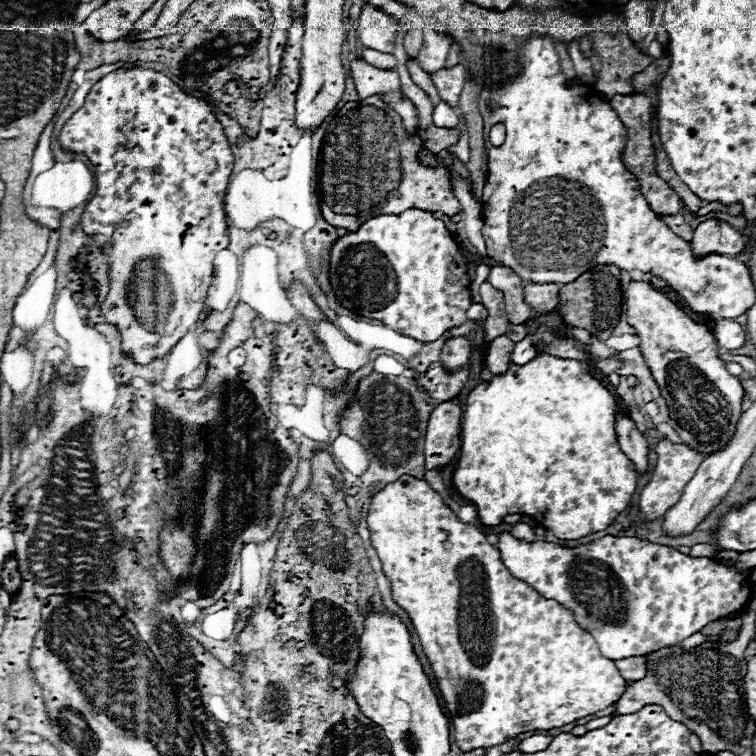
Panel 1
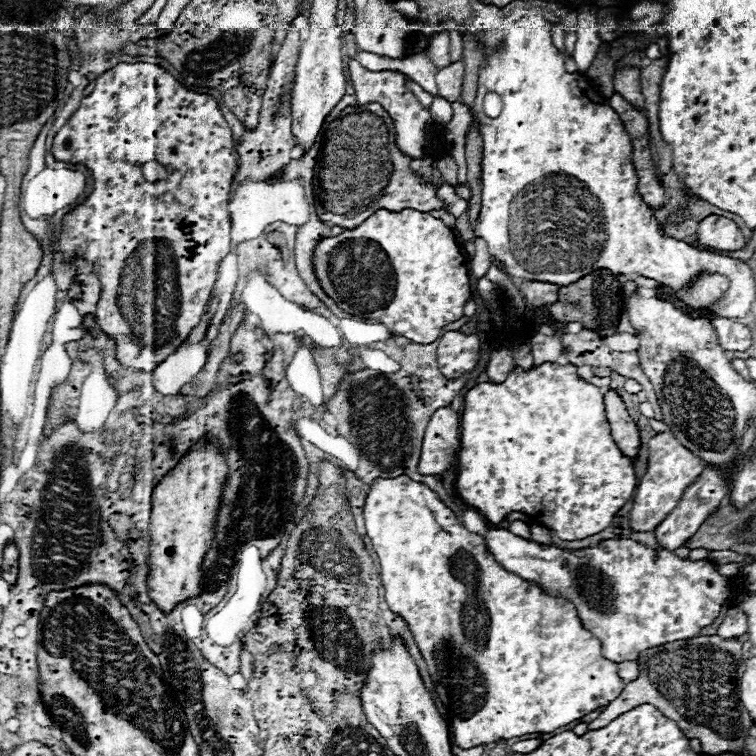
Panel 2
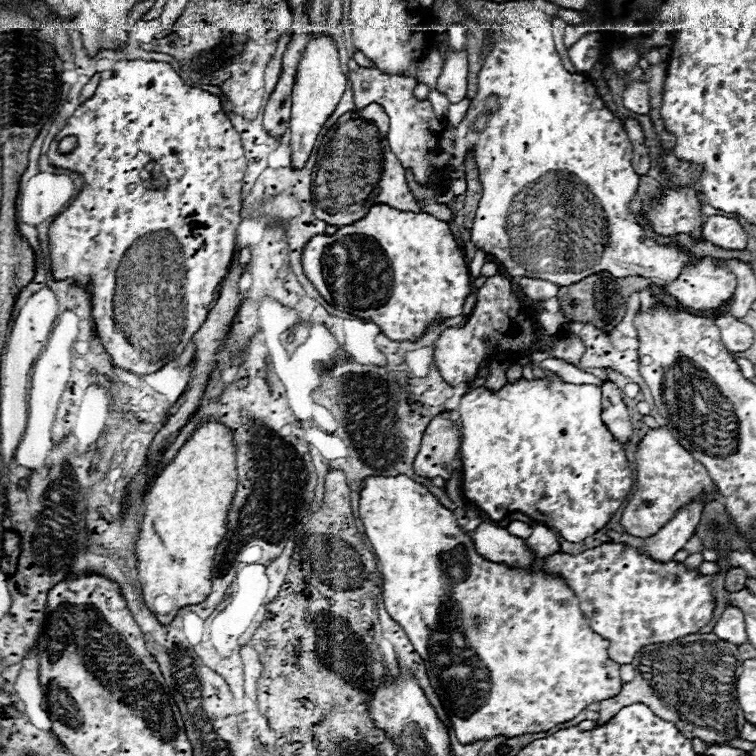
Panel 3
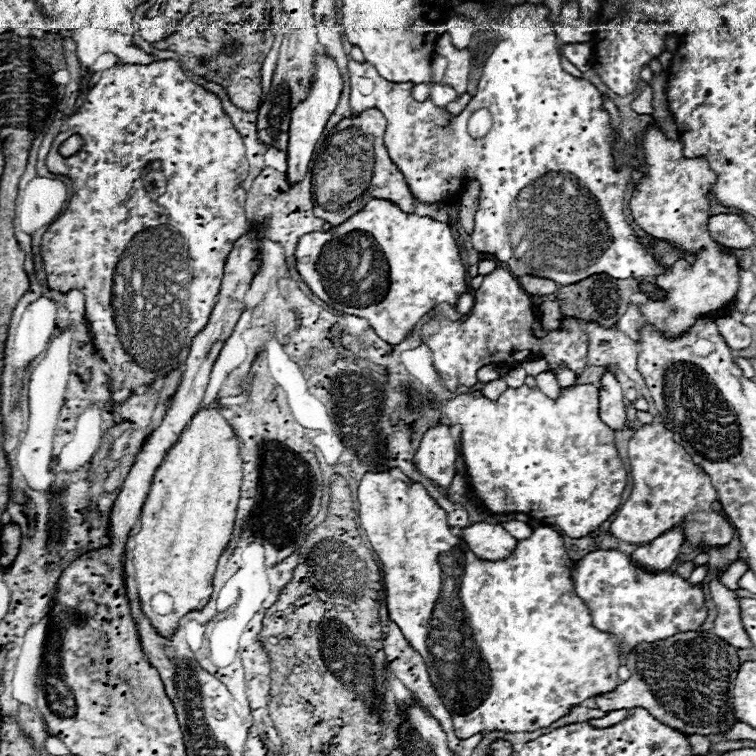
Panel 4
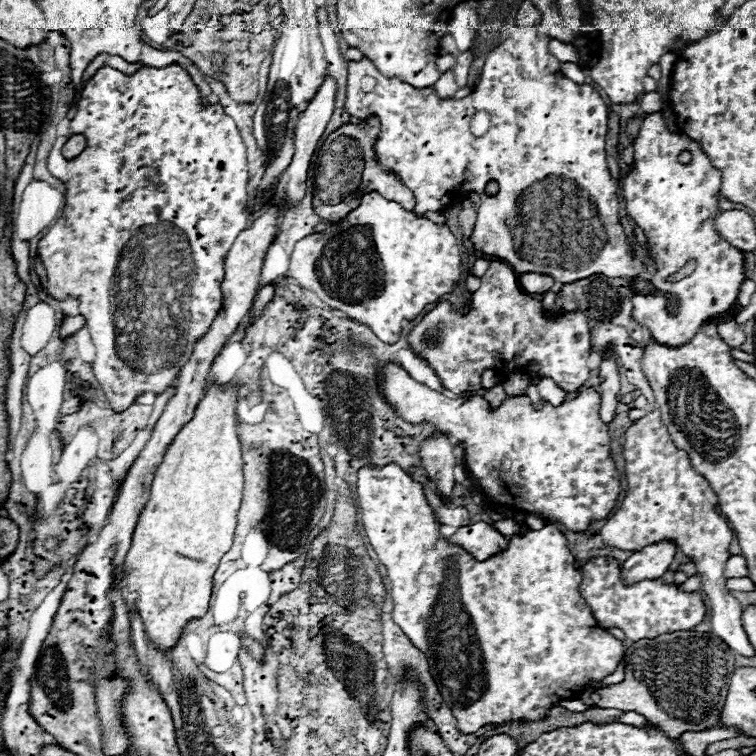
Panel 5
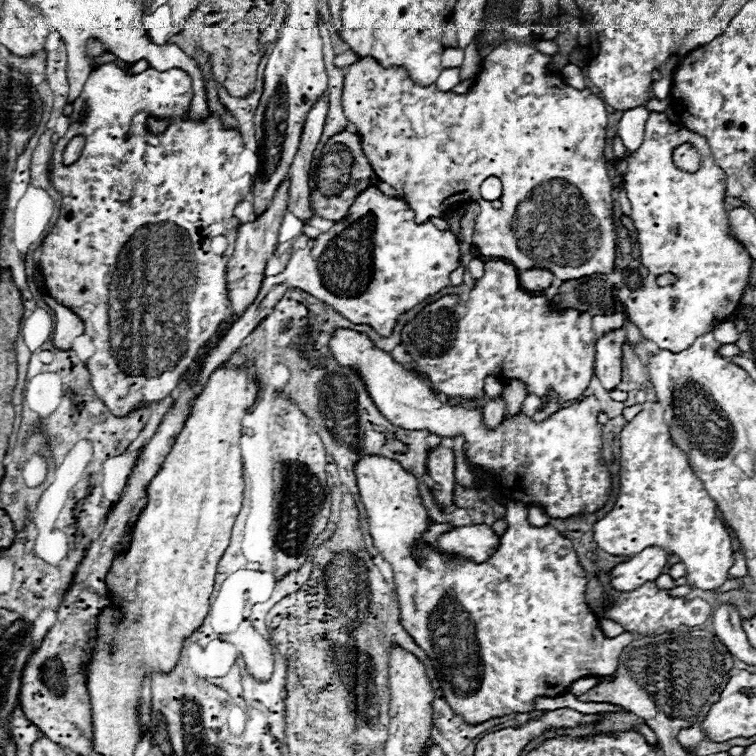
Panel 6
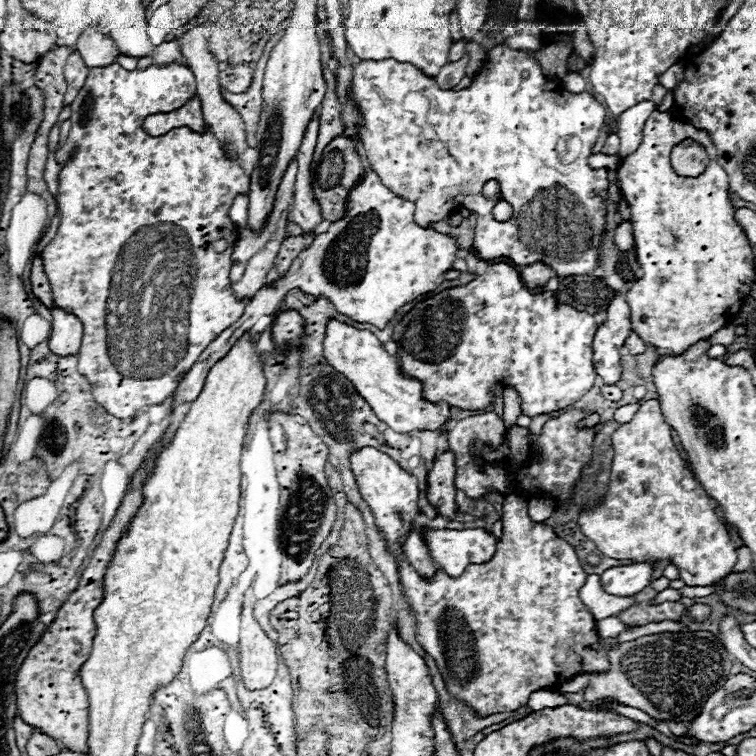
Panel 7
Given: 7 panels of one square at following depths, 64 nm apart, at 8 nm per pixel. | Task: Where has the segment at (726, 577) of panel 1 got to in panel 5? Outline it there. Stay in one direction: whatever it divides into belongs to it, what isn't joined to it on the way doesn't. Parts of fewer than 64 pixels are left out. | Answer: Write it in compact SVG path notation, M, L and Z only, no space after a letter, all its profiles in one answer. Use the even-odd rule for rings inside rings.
M474 522L458 528L452 536L448 536L448 542L462 546L478 562L492 558L508 546L508 538L486 522ZM592 558L582 566L582 596L590 606L600 628L618 626L626 632L626 638L636 642L642 638L656 638L660 634L676 630L692 630L706 618L706 604L696 592L680 592L676 584L668 586L658 580L642 580L634 586L622 586L620 564L612 558Z

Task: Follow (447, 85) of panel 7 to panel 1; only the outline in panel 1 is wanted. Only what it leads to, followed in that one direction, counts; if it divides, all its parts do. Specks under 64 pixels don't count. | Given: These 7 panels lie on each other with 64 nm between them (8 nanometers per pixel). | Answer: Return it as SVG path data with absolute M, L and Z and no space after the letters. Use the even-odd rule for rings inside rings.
M440 102L438 106L434 106L432 120L438 128L452 128L458 122L458 112L450 108L446 102Z

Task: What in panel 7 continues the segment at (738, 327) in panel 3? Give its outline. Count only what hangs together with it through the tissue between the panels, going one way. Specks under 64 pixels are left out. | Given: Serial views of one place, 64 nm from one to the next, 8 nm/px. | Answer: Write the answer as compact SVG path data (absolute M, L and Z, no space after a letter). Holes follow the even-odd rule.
M728 324L728 326L724 326L722 330L714 332L714 334L708 338L708 342L710 342L712 346L714 346L714 344L730 346L730 344L734 342L734 338L736 338L736 334L734 334L734 324Z

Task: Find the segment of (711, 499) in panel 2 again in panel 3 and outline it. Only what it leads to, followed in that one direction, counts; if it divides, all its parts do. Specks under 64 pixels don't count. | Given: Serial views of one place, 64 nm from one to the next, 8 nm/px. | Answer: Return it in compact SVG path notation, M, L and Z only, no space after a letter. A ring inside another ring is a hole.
M690 504L680 510L656 536L648 538L642 546L642 552L656 562L670 562L678 550L692 538L696 526L700 524L702 504Z

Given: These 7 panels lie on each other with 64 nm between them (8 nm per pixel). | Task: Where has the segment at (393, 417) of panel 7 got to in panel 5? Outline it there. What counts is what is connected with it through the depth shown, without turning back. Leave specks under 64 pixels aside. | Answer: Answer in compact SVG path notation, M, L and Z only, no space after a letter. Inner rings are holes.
M386 364L384 370L378 374L378 392L382 394L382 398L394 408L394 412L406 420L408 424L422 424L422 422L428 422L428 424L434 424L438 432L442 434L448 434L448 436L454 436L458 438L462 444L464 444L464 464L466 468L470 470L470 474L478 480L478 484L482 486L484 494L492 500L492 502L498 502L498 504L506 504L506 506L512 506L512 508L518 508L518 510L524 510L524 512L530 512L530 514L538 514L542 516L544 520L548 522L562 522L566 528L570 530L584 530L592 520L600 520L604 516L608 516L618 500L618 494L620 494L620 472L616 470L612 458L610 458L610 436L608 436L608 430L606 430L606 424L600 420L598 416L598 410L600 410L600 394L594 390L594 388L584 388L582 392L574 394L572 398L566 398L558 408L552 408L550 404L546 404L542 410L532 410L530 402L528 402L528 396L520 396L520 398L506 398L504 404L496 410L496 412L490 412L488 408L488 402L480 396L470 396L470 398L456 398L456 400L450 400L446 396L442 396L440 392L434 392L430 390L428 386L420 384L418 380L414 380L406 370L402 370L398 364Z

